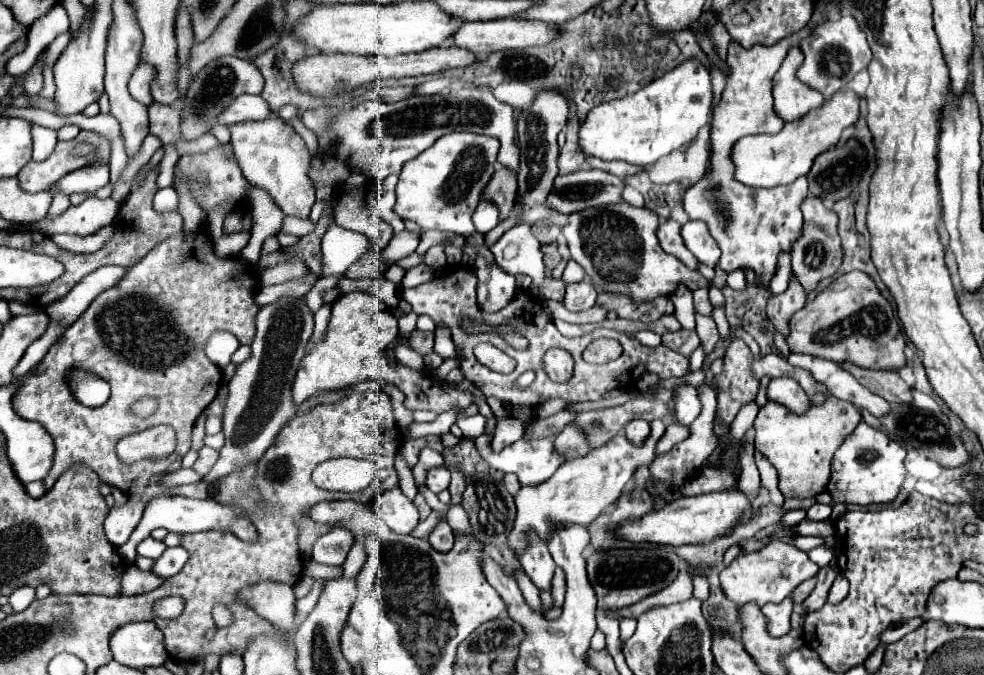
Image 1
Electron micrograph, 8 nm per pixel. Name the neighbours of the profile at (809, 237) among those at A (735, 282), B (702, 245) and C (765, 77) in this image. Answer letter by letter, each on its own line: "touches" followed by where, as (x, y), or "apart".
A: apart
B: apart
C: touches (803, 223)

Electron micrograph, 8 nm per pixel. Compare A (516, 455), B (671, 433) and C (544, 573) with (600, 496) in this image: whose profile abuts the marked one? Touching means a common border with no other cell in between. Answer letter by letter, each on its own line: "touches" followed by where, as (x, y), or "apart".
A: touches (544, 479)
B: touches (659, 440)
C: touches (526, 549)

